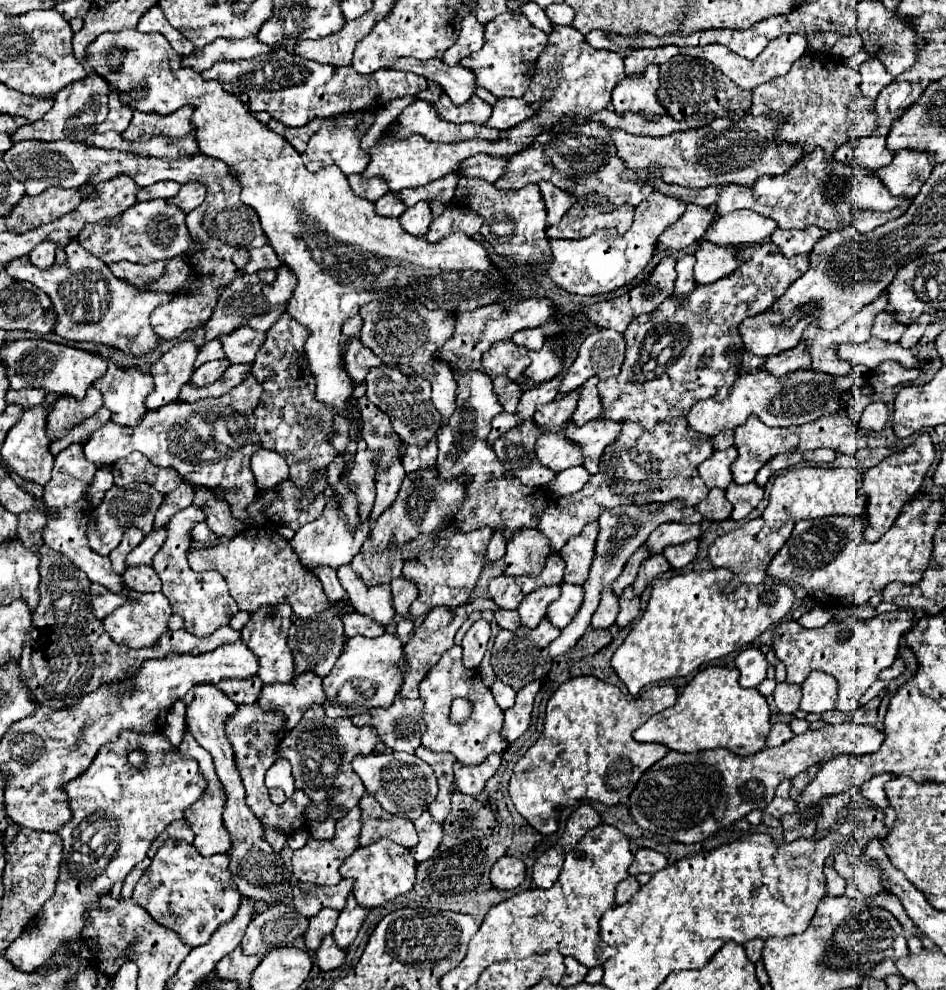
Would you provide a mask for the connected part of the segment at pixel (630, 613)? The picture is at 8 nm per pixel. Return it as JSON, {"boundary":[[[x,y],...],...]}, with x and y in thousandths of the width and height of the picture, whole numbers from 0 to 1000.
{"boundary":[[[662,593],[660,599],[655,601],[655,619],[653,619],[653,633],[662,633],[666,631],[677,619],[677,605],[670,601],[668,593]]]}

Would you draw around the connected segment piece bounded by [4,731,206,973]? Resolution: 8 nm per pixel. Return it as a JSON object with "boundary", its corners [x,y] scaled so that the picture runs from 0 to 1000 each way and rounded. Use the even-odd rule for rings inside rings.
{"boundary":[[[129,738],[123,751],[106,755],[97,773],[87,783],[68,793],[68,799],[72,803],[72,813],[76,817],[76,827],[74,831],[68,831],[63,839],[59,839],[70,856],[63,886],[59,892],[59,902],[51,912],[47,912],[47,916],[38,924],[36,934],[27,936],[23,944],[6,959],[4,963],[6,969],[11,969],[19,981],[34,983],[36,979],[44,977],[68,951],[74,953],[82,951],[85,940],[89,936],[87,928],[89,920],[93,916],[101,916],[104,904],[114,902],[123,890],[133,888],[133,884],[142,878],[142,874],[154,866],[154,860],[159,858],[163,845],[167,845],[178,831],[192,827],[195,819],[216,801],[216,797],[218,797],[218,787],[209,783],[209,771],[203,765],[190,763],[190,759],[182,755],[171,740]],[[142,757],[154,761],[152,775],[140,775],[133,771],[135,761]]]}

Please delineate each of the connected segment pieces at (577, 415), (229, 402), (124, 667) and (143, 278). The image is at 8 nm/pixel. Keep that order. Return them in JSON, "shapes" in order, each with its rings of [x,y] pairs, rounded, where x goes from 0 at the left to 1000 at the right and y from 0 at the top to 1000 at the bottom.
{"shapes":[[[[630,381],[622,383],[617,389],[613,389],[611,393],[611,409],[609,415],[605,419],[605,427],[607,429],[617,429],[626,423],[630,423],[636,417],[636,407],[634,407],[634,399],[632,399],[632,385]]],[[[262,379],[258,387],[235,401],[205,407],[184,405],[167,415],[156,415],[146,431],[127,431],[114,425],[89,449],[89,458],[97,468],[118,470],[123,464],[135,462],[140,456],[148,456],[163,470],[180,472],[207,490],[222,496],[224,492],[233,492],[233,496],[237,496],[237,506],[245,512],[245,520],[249,520],[249,524],[254,524],[260,532],[266,532],[271,528],[266,528],[266,520],[262,520],[260,514],[273,498],[264,476],[264,462],[275,454],[275,443],[268,435],[268,413],[275,399],[277,389],[268,383],[268,379]]],[[[36,514],[36,516],[27,516],[19,522],[21,528],[21,536],[19,542],[23,544],[25,553],[32,557],[42,557],[44,567],[42,567],[42,611],[34,623],[34,639],[30,645],[30,652],[25,652],[23,658],[23,666],[21,666],[21,682],[23,682],[23,690],[30,694],[34,706],[38,706],[38,710],[82,710],[89,702],[101,698],[106,692],[110,690],[118,690],[123,686],[129,686],[137,676],[148,676],[148,670],[152,670],[159,664],[173,664],[175,660],[205,660],[207,656],[214,660],[220,660],[241,647],[249,647],[254,645],[254,639],[249,639],[247,635],[243,635],[241,631],[230,635],[228,639],[224,639],[224,643],[205,643],[203,639],[190,635],[190,637],[178,637],[169,643],[169,649],[165,649],[165,654],[159,656],[137,656],[131,652],[123,652],[116,641],[110,637],[108,627],[104,627],[97,621],[97,609],[95,609],[95,587],[91,585],[91,581],[74,567],[68,565],[68,561],[63,561],[61,557],[55,557],[47,544],[44,544],[44,534],[49,532],[51,524],[44,516]]],[[[125,264],[116,268],[116,274],[125,280],[131,282],[135,288],[144,290],[146,294],[152,294],[152,286],[161,286],[161,282],[167,282],[173,278],[175,266],[159,266],[159,268],[146,268],[137,264]]]]}

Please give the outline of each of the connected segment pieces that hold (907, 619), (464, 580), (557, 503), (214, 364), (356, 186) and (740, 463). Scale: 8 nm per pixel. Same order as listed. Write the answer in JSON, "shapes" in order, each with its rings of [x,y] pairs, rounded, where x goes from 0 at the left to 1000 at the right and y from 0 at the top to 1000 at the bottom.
{"shapes":[[[[960,615],[932,619],[922,625],[896,623],[894,627],[877,627],[867,635],[850,635],[841,627],[827,627],[816,637],[816,641],[818,641],[816,654],[818,654],[820,664],[831,672],[831,688],[833,690],[848,692],[852,688],[852,684],[856,682],[856,678],[871,678],[886,688],[886,706],[884,706],[882,716],[890,718],[890,720],[901,720],[907,716],[907,710],[909,710],[909,704],[913,702],[913,698],[928,686],[928,680],[945,670],[945,666],[949,662],[951,645],[964,631],[966,631],[966,617],[960,617]]],[[[478,532],[467,538],[465,551],[457,557],[448,557],[442,565],[436,565],[427,571],[425,581],[433,585],[442,593],[442,605],[433,613],[436,623],[444,623],[455,619],[459,613],[471,613],[480,615],[497,607],[497,601],[503,593],[503,587],[507,583],[510,573],[514,571],[514,553],[518,548],[520,536],[516,532],[497,536],[497,538],[484,538]]],[[[717,423],[715,427],[700,427],[691,435],[683,435],[672,425],[660,425],[658,435],[651,441],[651,447],[645,447],[634,462],[634,474],[630,480],[622,484],[615,496],[588,502],[575,514],[569,536],[573,536],[584,551],[584,559],[590,559],[592,553],[613,540],[613,536],[630,526],[641,514],[649,514],[653,510],[685,510],[685,508],[706,508],[712,504],[721,504],[725,512],[736,512],[746,500],[748,492],[738,482],[738,468],[753,460],[755,452],[751,441],[736,439],[732,431],[727,431],[725,423]]],[[[233,363],[233,365],[222,365],[222,367],[216,367],[214,371],[209,371],[205,377],[203,377],[203,383],[201,387],[207,389],[207,391],[216,391],[216,389],[222,389],[226,385],[230,385],[237,375],[241,373],[241,363]]],[[[370,177],[368,179],[368,185],[372,189],[372,193],[389,203],[400,203],[404,197],[410,195],[410,187],[406,181],[402,179],[393,179],[393,181],[387,181],[383,177]]],[[[888,413],[884,419],[875,419],[875,421],[871,419],[863,425],[846,429],[846,431],[829,431],[829,433],[810,431],[808,427],[803,427],[803,423],[799,419],[793,419],[793,423],[784,431],[780,431],[776,437],[778,437],[776,452],[780,454],[780,464],[774,468],[774,480],[780,490],[789,490],[789,488],[797,486],[797,480],[801,478],[801,474],[825,458],[856,456],[856,454],[867,454],[867,452],[875,452],[875,454],[882,454],[884,458],[892,458],[892,460],[905,460],[905,456],[907,456],[907,452],[905,452],[907,433],[899,427],[894,413]]]]}

